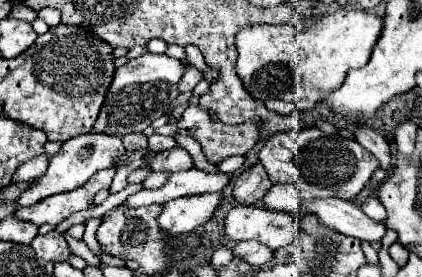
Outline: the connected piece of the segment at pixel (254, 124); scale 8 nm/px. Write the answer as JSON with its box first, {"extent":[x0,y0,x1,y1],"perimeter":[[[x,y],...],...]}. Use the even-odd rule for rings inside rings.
{"extent":[178,104,263,165],"perimeter":[[[191,104],[183,112],[178,122],[178,131],[181,134],[188,134],[194,137],[201,145],[205,157],[209,163],[219,165],[223,159],[231,155],[245,155],[249,149],[255,147],[255,143],[261,139],[261,129],[263,121],[259,117],[245,121],[241,125],[225,125],[221,121],[213,121],[207,110],[202,109],[198,104]],[[184,127],[189,127],[184,130]]]}

